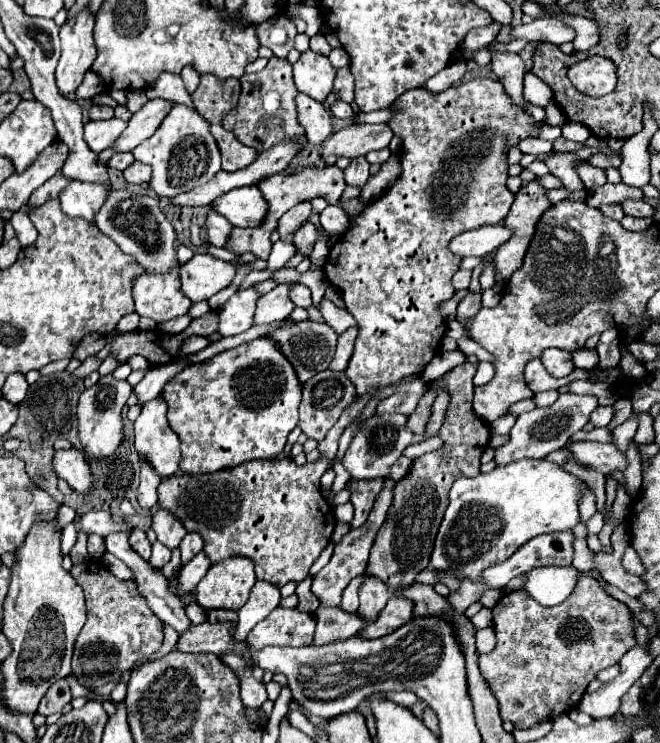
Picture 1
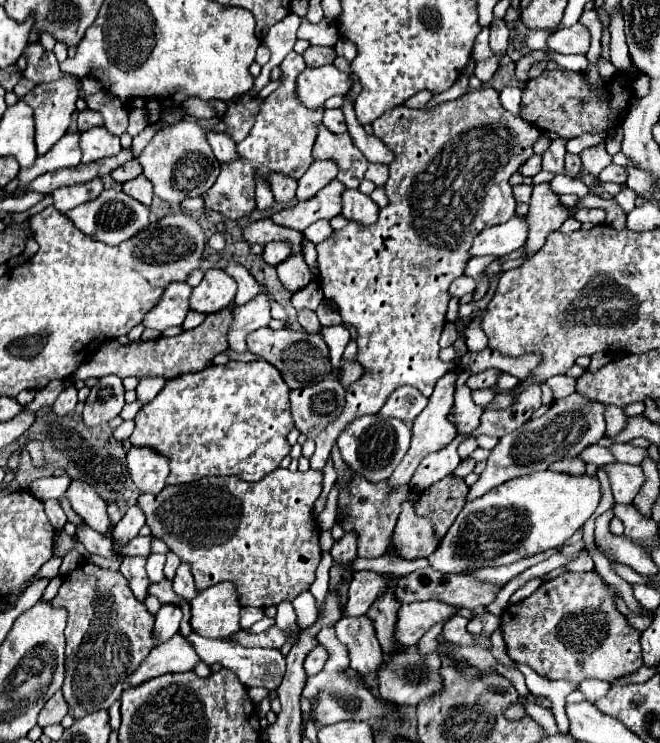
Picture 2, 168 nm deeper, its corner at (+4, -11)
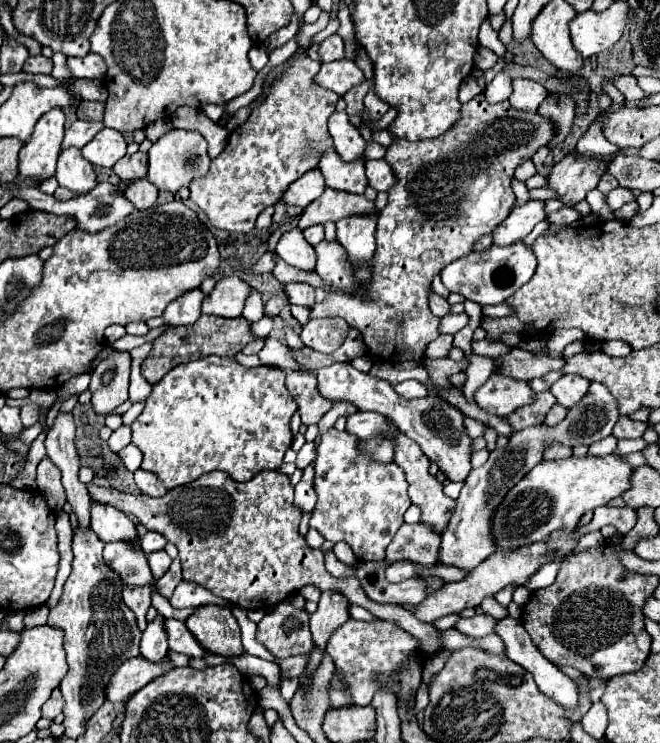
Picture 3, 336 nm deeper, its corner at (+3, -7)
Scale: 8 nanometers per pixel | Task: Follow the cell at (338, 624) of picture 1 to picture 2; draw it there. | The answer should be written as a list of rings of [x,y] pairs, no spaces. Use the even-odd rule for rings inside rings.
[[[318,644],[314,650],[308,652],[308,656],[306,656],[306,660],[304,660],[306,676],[318,674],[318,672],[322,670],[322,666],[324,666],[326,660],[328,660],[328,652],[326,652],[326,648],[324,648],[322,644]]]

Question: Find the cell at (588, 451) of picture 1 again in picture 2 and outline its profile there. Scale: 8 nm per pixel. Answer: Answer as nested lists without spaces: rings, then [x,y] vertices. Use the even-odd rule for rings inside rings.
[[[608,464],[606,466],[608,476],[610,476],[610,486],[616,504],[632,504],[634,496],[640,492],[644,484],[644,472],[640,466],[632,464]]]

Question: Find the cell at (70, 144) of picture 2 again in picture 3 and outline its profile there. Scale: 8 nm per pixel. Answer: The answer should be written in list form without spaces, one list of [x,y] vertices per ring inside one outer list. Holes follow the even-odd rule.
[[[77,120],[71,128],[65,130],[65,138],[63,138],[63,144],[61,144],[61,150],[63,148],[83,148],[105,124],[93,124],[93,122],[81,122]]]

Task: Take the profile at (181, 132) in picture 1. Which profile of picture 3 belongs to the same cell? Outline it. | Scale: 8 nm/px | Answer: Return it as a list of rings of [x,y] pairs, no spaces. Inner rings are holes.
[[[169,130],[149,150],[149,172],[147,178],[153,186],[167,192],[179,192],[189,186],[195,178],[207,176],[211,158],[207,152],[207,140],[195,130]]]

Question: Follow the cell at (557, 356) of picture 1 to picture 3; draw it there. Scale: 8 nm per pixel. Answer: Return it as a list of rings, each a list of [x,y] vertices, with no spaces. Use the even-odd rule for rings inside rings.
[[[565,374],[551,386],[551,394],[557,398],[561,406],[571,408],[573,404],[577,404],[577,400],[581,400],[581,396],[585,396],[587,388],[589,388],[589,382],[585,378]]]

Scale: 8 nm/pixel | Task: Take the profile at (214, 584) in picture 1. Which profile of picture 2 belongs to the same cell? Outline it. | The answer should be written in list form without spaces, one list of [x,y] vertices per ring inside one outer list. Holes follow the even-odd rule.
[[[220,582],[214,588],[206,588],[190,602],[190,606],[190,624],[194,632],[204,638],[228,638],[242,630],[234,584]]]

